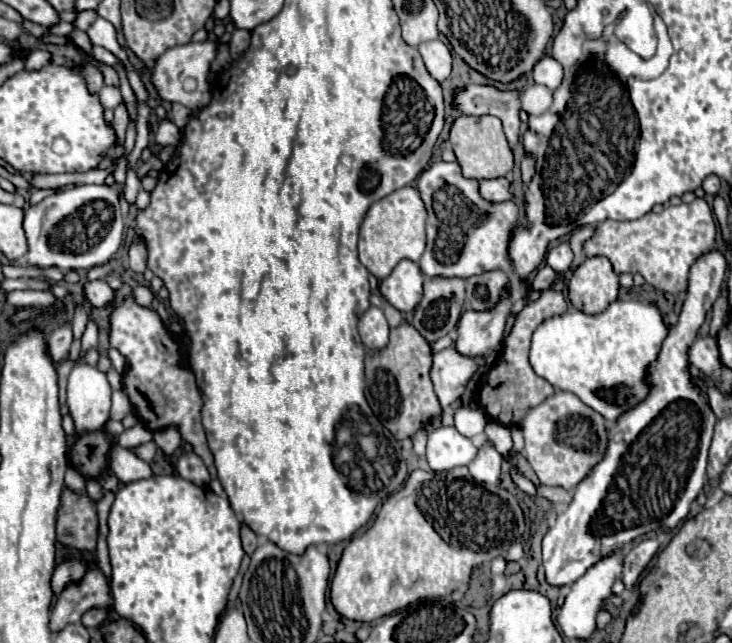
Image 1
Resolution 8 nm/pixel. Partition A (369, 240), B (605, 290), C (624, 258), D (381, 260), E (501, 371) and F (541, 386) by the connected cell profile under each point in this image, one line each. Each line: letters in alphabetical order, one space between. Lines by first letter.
A D
B
C
E F

